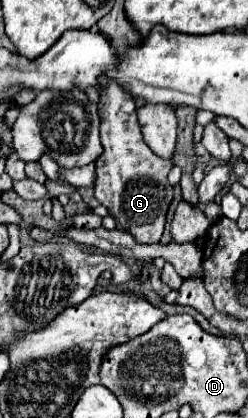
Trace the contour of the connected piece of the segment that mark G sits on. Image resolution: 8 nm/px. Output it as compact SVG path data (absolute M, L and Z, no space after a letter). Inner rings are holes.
M108 85L108 91L104 89L104 93L100 93L98 111L102 119L100 137L104 153L96 161L94 197L116 219L116 227L126 229L138 243L158 243L164 233L168 205L174 199L174 187L168 183L168 173L174 165L154 155L144 143L136 119L136 103L120 85Z

